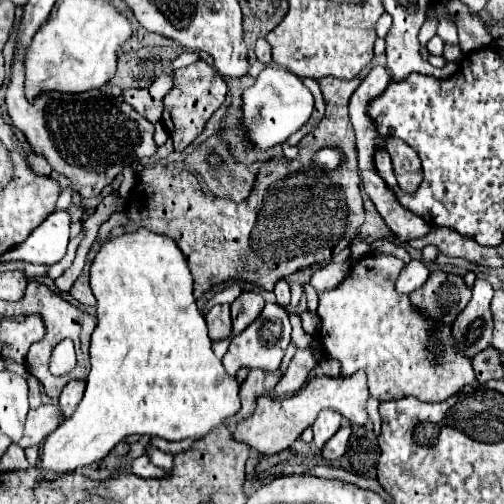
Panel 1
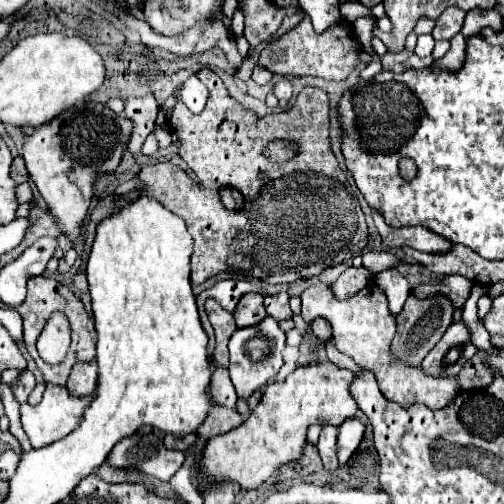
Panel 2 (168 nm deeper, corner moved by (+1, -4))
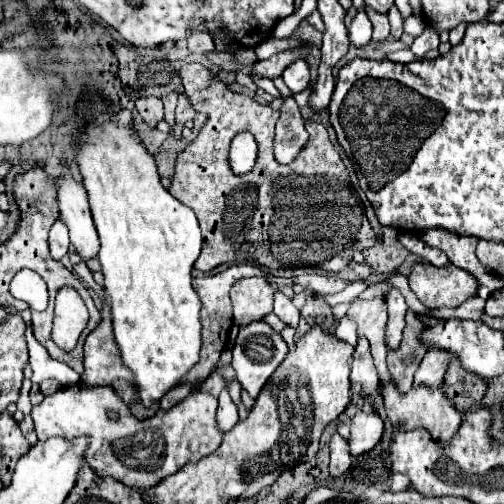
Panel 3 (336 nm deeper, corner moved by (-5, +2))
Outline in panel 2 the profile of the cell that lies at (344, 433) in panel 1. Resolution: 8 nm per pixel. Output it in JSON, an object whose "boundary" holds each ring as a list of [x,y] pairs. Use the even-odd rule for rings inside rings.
{"boundary":[[[349,418],[339,426],[339,438],[337,438],[337,456],[339,464],[345,464],[353,452],[359,448],[365,434],[365,424],[361,424],[357,418]]]}

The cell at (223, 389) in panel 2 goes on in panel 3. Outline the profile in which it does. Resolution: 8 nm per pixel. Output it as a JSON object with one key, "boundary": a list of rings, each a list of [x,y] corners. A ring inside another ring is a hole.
{"boundary":[[[75,384],[45,396],[43,402],[33,408],[31,416],[39,440],[47,440],[51,436],[89,436],[91,444],[85,458],[89,466],[99,476],[115,476],[119,482],[137,490],[155,486],[169,474],[175,474],[189,460],[195,462],[211,454],[223,436],[215,424],[217,398],[209,392],[195,390],[169,412],[159,410],[153,418],[147,420],[137,420],[127,410],[129,408],[117,396],[113,386]],[[107,410],[119,412],[119,420],[109,420]]]}

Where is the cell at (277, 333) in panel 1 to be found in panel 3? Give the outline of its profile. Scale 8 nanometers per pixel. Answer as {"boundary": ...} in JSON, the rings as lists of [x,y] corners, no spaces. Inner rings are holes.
{"boundary":[[[251,322],[239,330],[239,336],[233,346],[233,370],[237,372],[237,380],[241,382],[243,390],[249,392],[249,396],[257,398],[269,376],[277,370],[277,366],[285,360],[287,356],[287,344],[281,338],[279,332],[275,332],[267,322]]]}

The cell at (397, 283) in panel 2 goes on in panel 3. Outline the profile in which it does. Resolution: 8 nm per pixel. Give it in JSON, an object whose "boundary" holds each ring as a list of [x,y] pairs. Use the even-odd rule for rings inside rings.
{"boundary":[[[385,280],[389,284],[389,294],[385,298],[389,306],[389,324],[387,324],[387,348],[397,348],[401,342],[401,332],[405,328],[405,312],[407,312],[407,302],[401,296],[401,292],[391,286],[391,280]]]}

